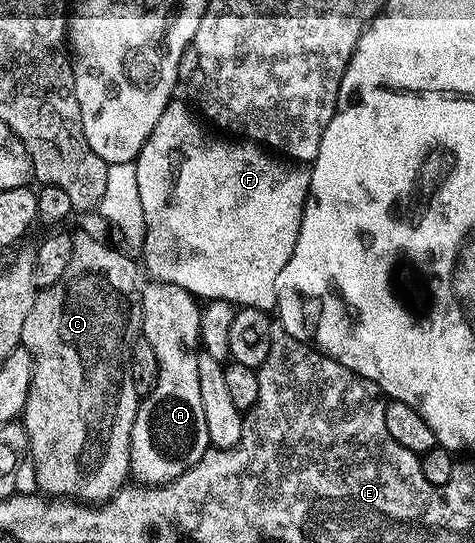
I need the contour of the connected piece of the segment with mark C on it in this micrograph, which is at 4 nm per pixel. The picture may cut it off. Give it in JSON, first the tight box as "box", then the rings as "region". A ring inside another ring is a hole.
{"box":[21,230,142,506],"region":[[[80,230],[72,233],[73,252],[71,262],[62,278],[55,285],[42,287],[32,304],[26,321],[23,322],[23,334],[21,335],[22,347],[28,350],[32,356],[32,380],[28,390],[27,402],[23,413],[23,427],[29,446],[28,455],[33,455],[33,476],[42,493],[49,498],[68,498],[70,501],[84,502],[89,506],[97,506],[110,500],[122,488],[126,487],[130,479],[129,447],[131,446],[131,430],[135,426],[135,414],[141,398],[137,395],[135,384],[131,379],[130,360],[133,357],[134,344],[140,339],[142,326],[142,302],[140,294],[141,275],[139,264],[123,254],[121,251],[111,248],[107,242],[97,241],[91,235]]]}

